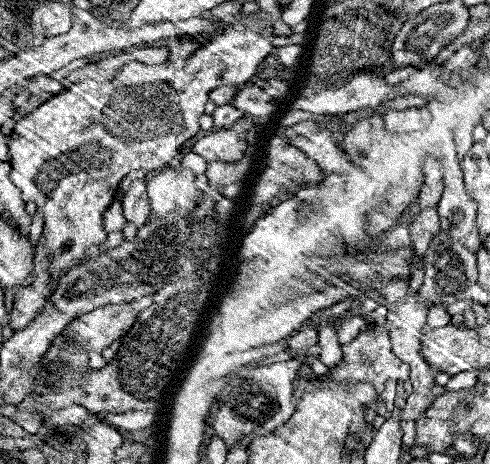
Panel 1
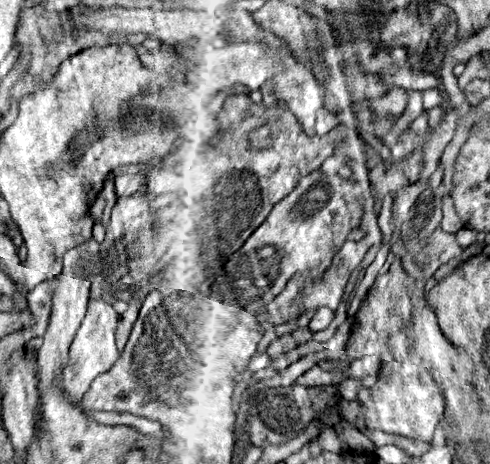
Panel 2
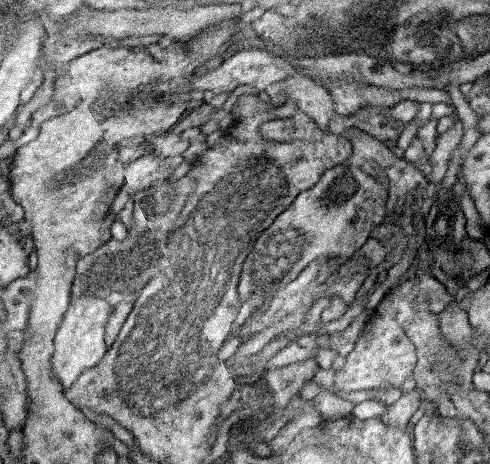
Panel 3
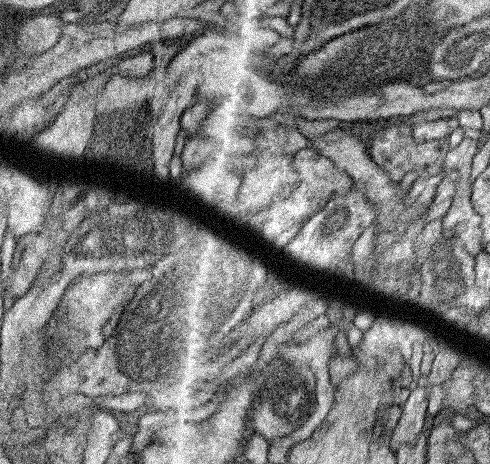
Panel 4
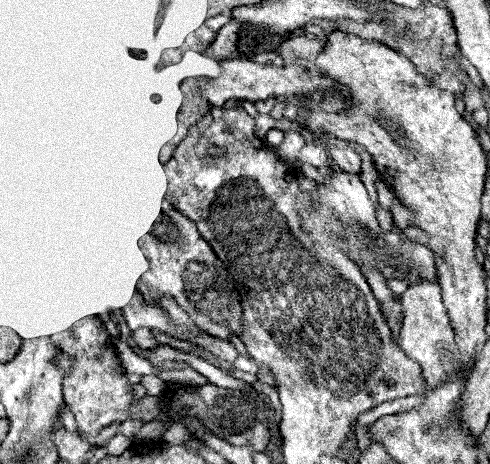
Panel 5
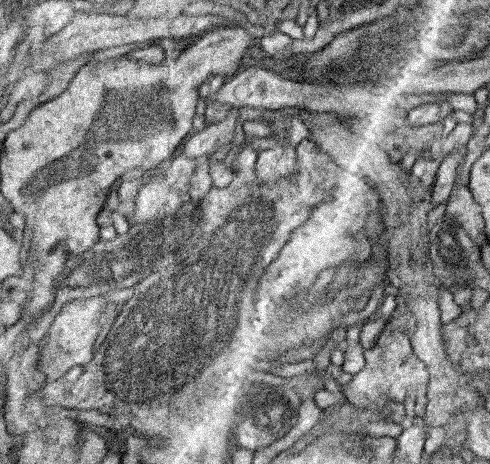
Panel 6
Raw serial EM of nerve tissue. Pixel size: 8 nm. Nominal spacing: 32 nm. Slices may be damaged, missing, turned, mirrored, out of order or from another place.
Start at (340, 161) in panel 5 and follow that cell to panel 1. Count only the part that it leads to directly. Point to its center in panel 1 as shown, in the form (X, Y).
(136, 205)

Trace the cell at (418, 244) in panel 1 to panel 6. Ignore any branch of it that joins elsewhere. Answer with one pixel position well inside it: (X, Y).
(436, 216)

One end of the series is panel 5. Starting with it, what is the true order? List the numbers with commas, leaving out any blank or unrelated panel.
5, 2, 3, 6, 4, 1

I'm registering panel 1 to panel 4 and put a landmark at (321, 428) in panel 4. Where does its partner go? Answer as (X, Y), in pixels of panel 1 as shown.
(285, 427)

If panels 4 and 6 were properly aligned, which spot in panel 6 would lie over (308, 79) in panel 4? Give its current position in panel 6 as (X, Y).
(314, 74)

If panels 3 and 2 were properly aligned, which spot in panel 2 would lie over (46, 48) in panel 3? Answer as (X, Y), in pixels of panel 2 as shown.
(22, 12)

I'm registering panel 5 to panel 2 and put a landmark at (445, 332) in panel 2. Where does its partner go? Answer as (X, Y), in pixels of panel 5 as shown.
(13, 352)

